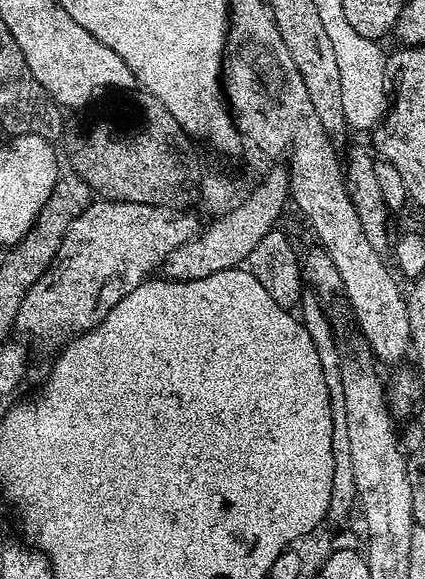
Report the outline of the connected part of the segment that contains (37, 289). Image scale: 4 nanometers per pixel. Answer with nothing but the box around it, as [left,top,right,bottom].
[19,200,199,351]

